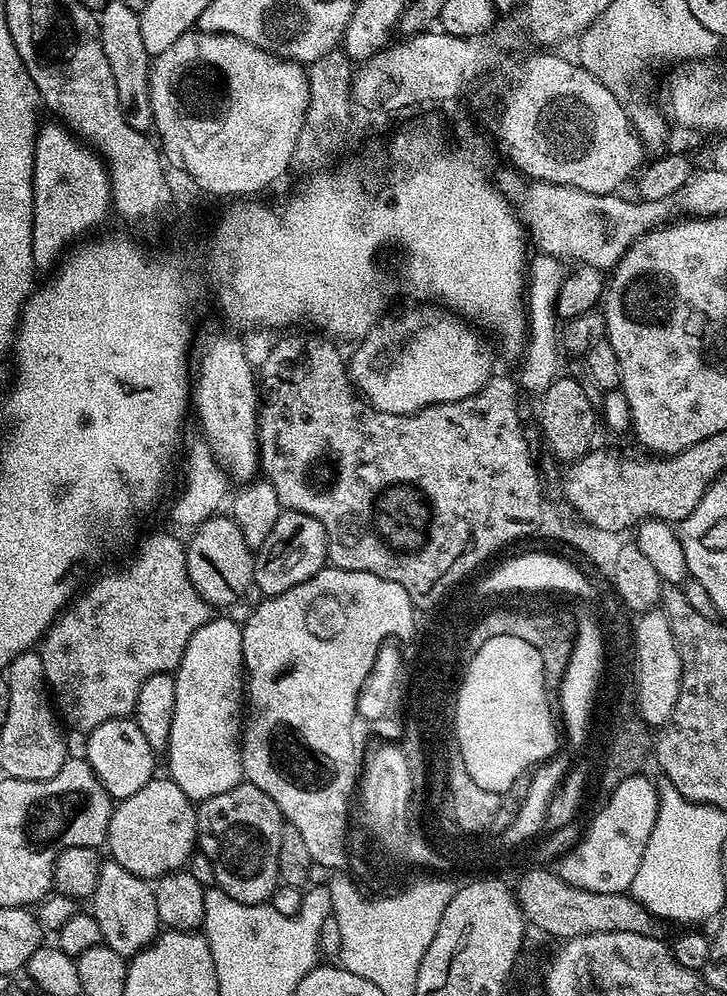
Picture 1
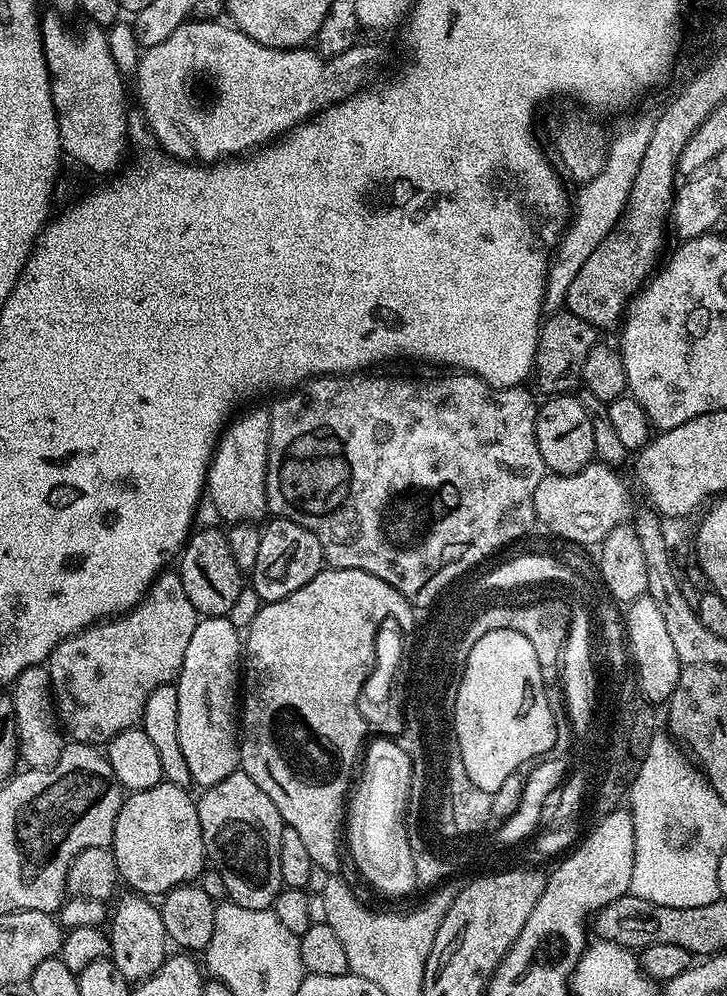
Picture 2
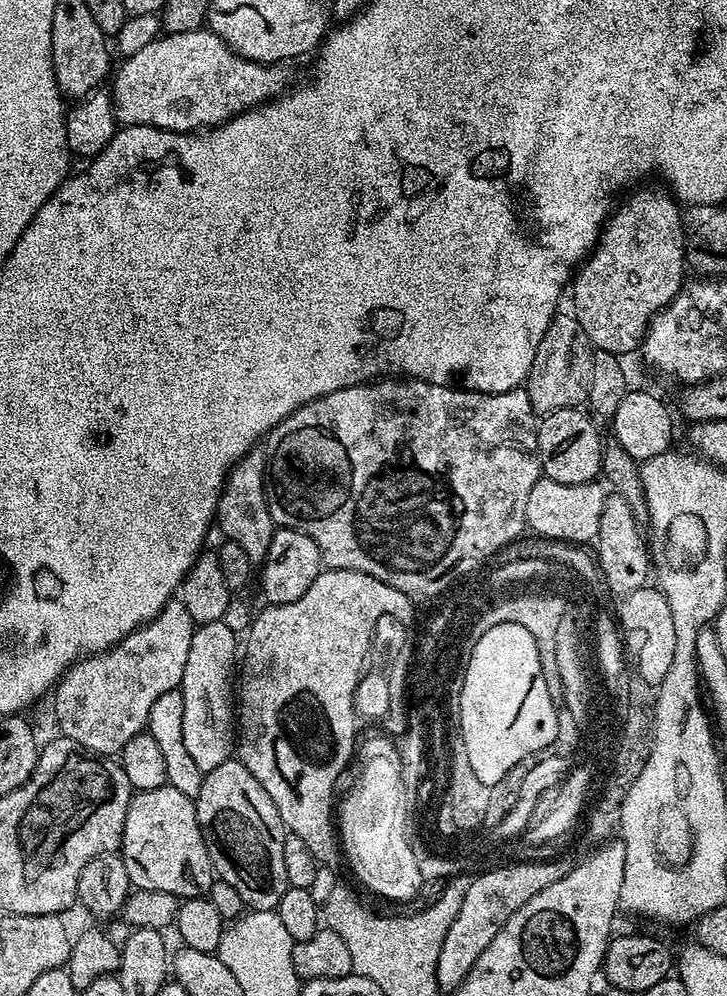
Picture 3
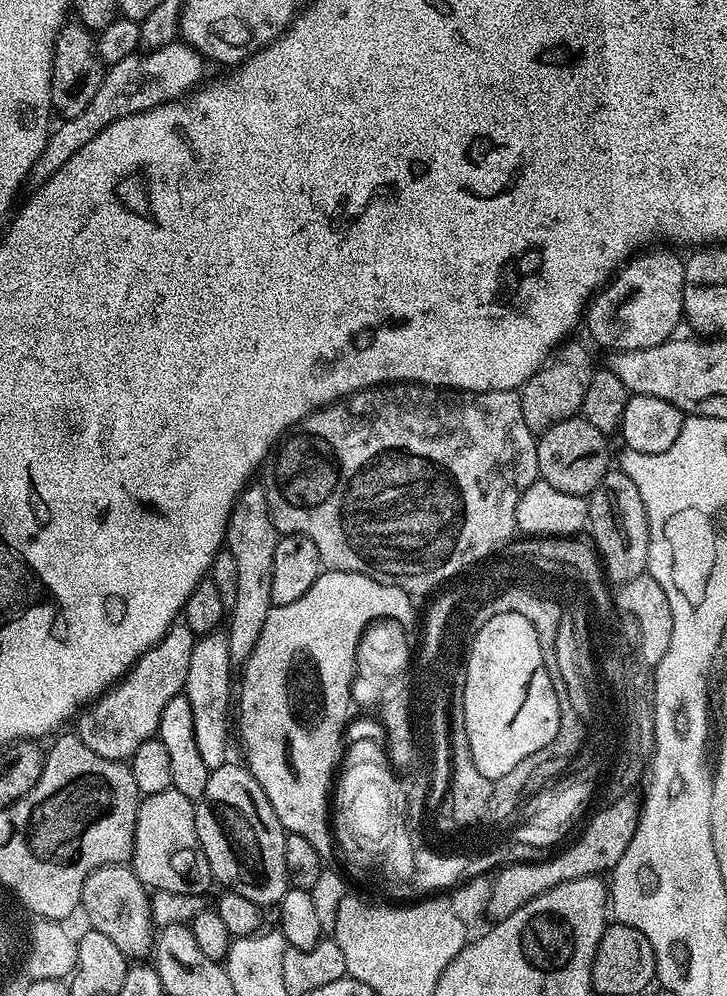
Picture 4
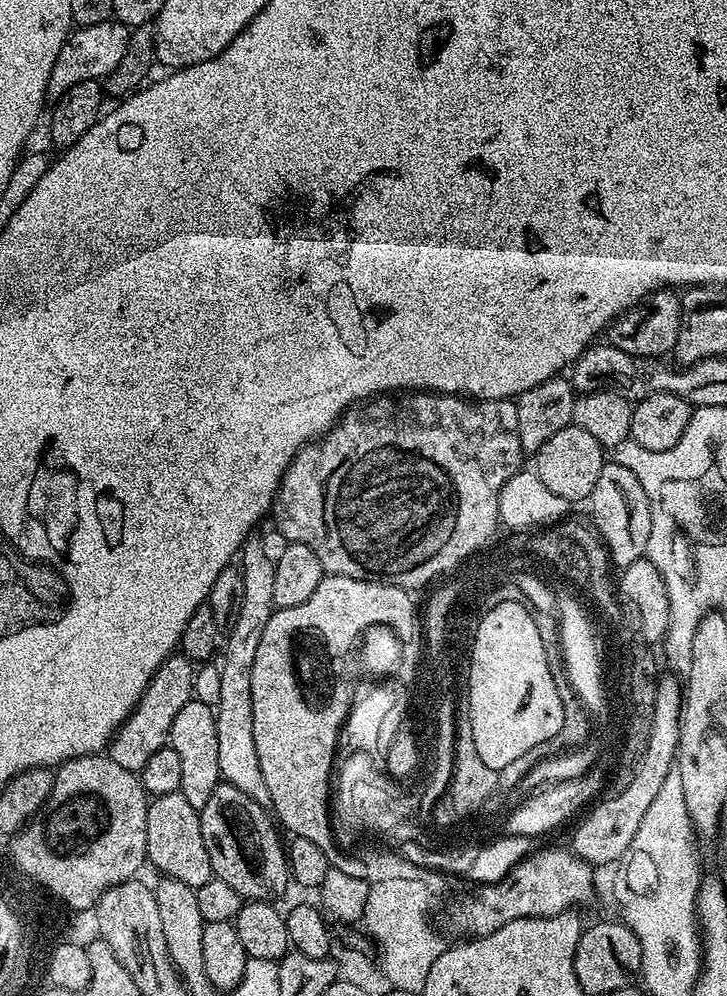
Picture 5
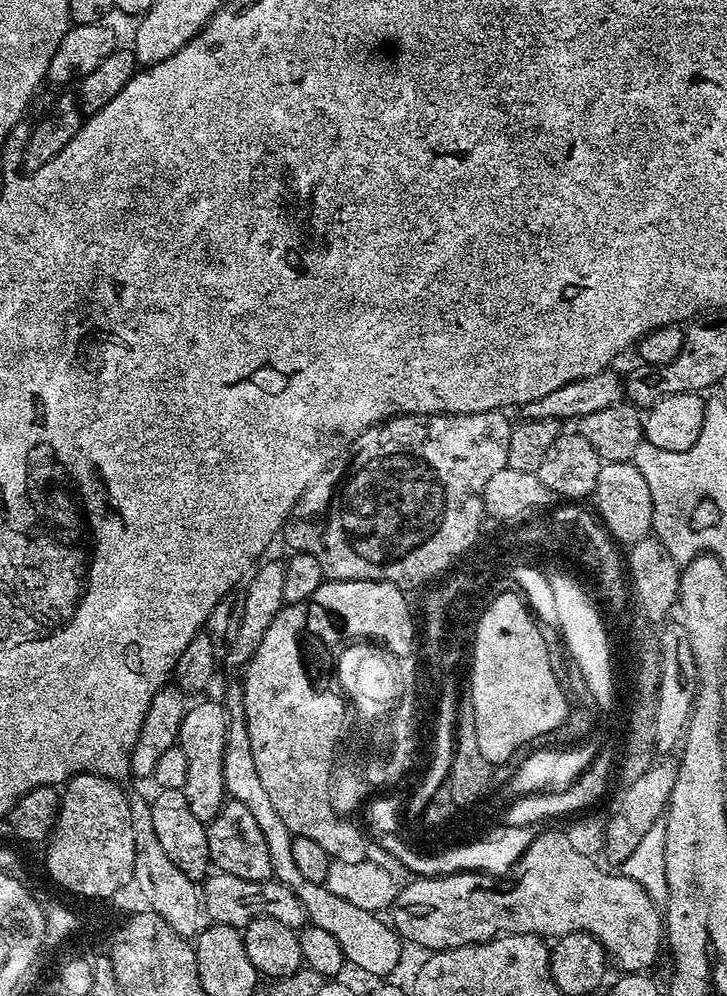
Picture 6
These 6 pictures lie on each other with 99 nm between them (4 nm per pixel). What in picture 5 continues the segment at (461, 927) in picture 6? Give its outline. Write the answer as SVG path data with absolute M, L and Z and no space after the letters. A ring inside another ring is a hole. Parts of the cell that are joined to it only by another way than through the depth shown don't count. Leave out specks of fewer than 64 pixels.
M571 847L535 849L534 855L528 855L520 863L513 866L500 881L477 887L472 897L464 904L464 913L460 916L460 924L473 937L485 936L506 922L514 922L527 916L553 916L565 910L575 909L575 904L584 904L592 896L592 872L590 865L576 855Z

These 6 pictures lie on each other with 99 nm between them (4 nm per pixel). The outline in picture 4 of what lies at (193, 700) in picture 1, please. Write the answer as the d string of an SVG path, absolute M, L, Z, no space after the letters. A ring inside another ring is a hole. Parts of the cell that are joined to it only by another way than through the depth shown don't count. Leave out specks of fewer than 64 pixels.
M215 630L201 635L194 646L194 654L190 654L190 674L186 674L186 686L183 695L188 697L190 710L194 710L194 742L198 742L198 752L202 754L202 762L206 762L209 770L225 763L228 752L228 703L234 700L234 665L228 649L228 637L223 631Z

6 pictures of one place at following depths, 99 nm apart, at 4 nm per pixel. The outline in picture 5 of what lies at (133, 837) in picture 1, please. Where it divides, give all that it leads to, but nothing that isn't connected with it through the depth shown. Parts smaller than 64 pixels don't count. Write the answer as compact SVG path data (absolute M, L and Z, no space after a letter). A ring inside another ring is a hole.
M182 793L162 794L148 805L146 814L146 857L149 865L160 871L161 877L177 880L191 888L200 888L214 879L210 866L210 854L206 854L206 842L202 842L200 813Z

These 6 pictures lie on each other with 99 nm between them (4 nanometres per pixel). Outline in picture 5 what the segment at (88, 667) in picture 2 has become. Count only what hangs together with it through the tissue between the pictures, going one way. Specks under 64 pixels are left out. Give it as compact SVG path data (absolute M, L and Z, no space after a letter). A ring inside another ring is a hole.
M183 654L167 656L158 666L158 670L150 678L142 698L136 704L136 709L124 719L123 726L112 737L112 743L106 749L106 755L118 766L134 773L140 773L146 766L146 761L162 750L169 743L174 726L174 717L186 702L194 698L192 683L196 677L196 668L193 661Z

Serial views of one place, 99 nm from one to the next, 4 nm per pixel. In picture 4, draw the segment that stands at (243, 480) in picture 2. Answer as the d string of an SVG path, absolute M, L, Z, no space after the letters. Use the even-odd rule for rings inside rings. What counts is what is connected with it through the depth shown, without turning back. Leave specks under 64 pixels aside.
M260 482L249 483L234 502L224 535L226 550L234 554L238 569L238 594L234 594L226 620L228 649L233 665L243 665L250 658L254 642L258 642L258 634L262 634L262 626L266 626L266 618L274 607L270 598L270 578L274 574L274 546L277 539L278 533L267 508L264 485Z

